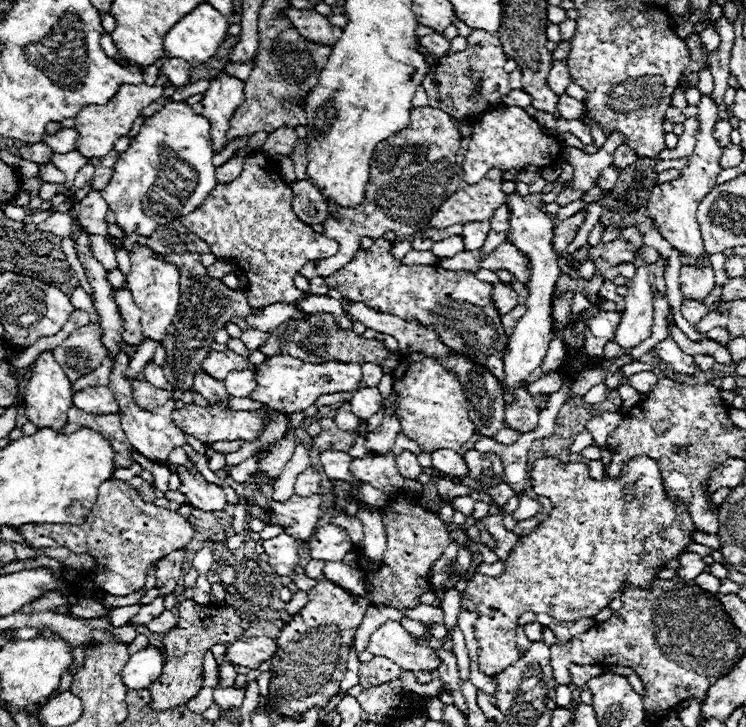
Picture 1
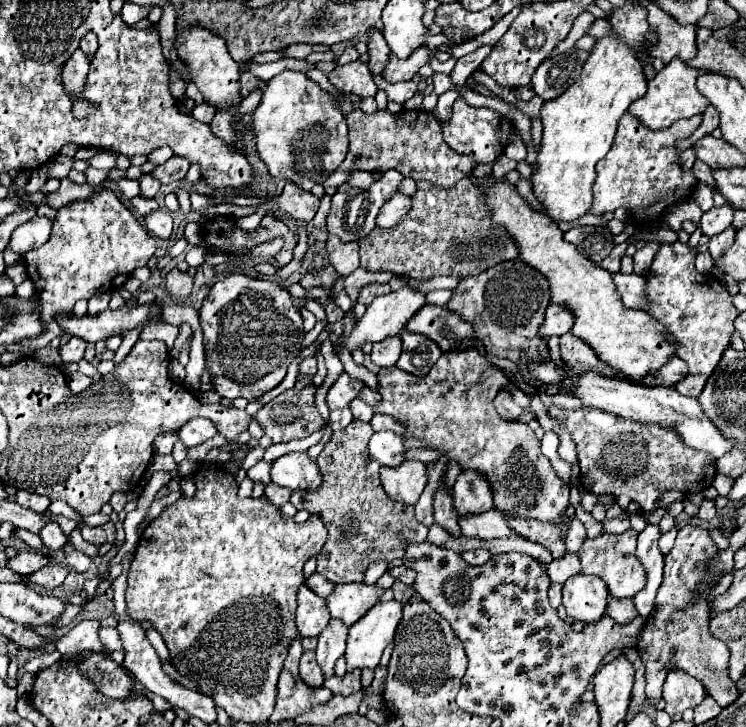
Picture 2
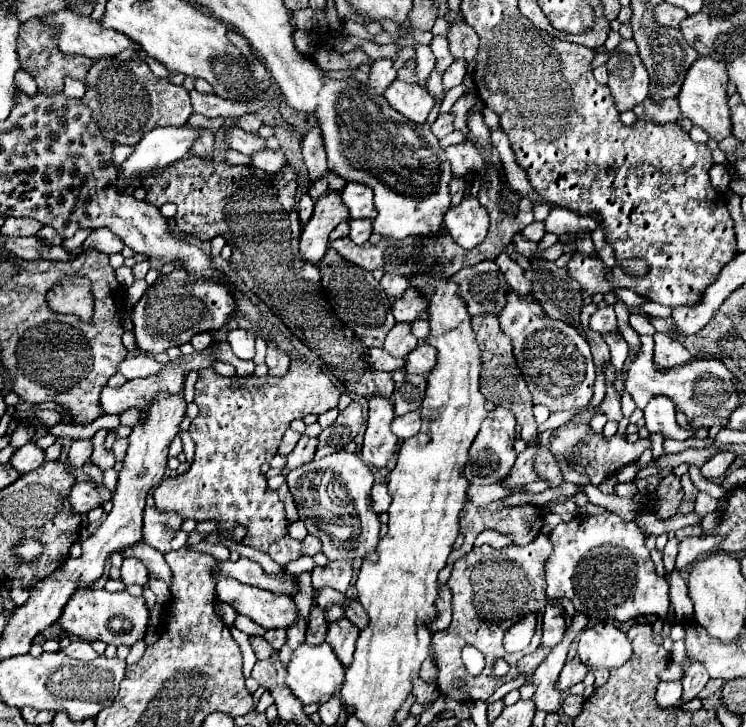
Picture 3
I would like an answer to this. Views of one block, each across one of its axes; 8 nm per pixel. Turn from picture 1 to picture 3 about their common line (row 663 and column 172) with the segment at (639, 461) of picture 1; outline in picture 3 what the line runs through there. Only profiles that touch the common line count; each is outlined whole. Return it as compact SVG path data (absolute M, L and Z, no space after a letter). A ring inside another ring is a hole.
M292 362L290 372L284 378L274 376L232 376L224 378L218 376L212 368L200 370L198 382L196 382L196 394L194 402L198 404L200 412L190 424L190 436L196 444L194 462L188 472L176 476L176 478L164 478L154 488L154 508L160 512L172 512L180 518L194 518L196 522L204 520L216 520L220 534L230 534L234 528L242 526L246 528L246 536L242 538L242 544L254 546L260 552L268 552L272 542L282 540L288 534L288 518L284 514L284 504L280 502L276 492L270 492L266 486L266 478L262 474L262 464L268 464L278 444L288 430L290 422L296 418L304 418L306 414L324 414L332 408L336 408L340 398L340 388L330 380L326 372L322 372L316 364L308 362Z

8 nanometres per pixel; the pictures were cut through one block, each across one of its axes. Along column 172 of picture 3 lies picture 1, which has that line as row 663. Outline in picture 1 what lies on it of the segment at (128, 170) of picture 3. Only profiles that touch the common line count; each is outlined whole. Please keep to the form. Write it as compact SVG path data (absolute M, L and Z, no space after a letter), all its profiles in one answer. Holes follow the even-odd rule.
M148 646L130 656L126 668L122 668L122 682L128 690L148 688L162 674L164 656L156 646Z

